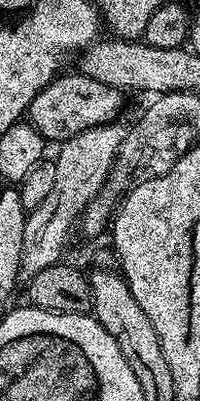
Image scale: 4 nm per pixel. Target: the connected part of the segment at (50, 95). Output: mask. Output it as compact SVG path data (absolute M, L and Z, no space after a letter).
M78 73L67 74L60 74L58 79L45 85L45 89L41 89L41 93L37 93L37 97L33 97L33 101L27 107L26 118L31 126L43 135L44 140L51 142L52 139L52 144L55 145L85 129L112 122L118 116L115 114L122 109L125 97L122 90L95 81L92 77Z

